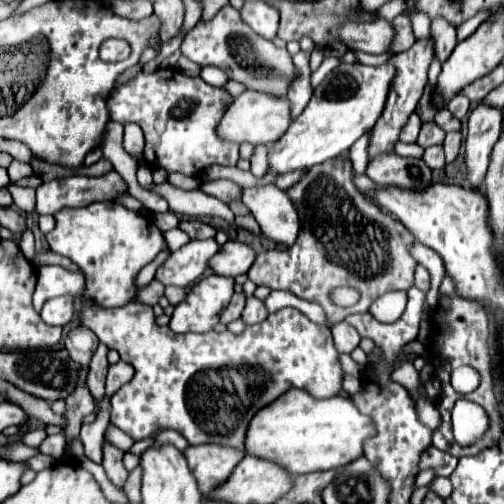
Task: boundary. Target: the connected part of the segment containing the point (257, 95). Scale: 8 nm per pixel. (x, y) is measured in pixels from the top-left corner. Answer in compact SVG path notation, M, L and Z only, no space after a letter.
M244 91L240 97L234 99L234 103L226 109L220 125L218 125L218 135L234 141L234 143L254 143L254 145L270 145L292 123L292 109L286 97L274 97L274 95L262 95L260 91Z

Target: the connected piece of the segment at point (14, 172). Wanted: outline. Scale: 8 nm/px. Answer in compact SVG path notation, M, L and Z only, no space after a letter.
M12 161L10 167L8 167L8 175L10 175L10 181L18 181L18 179L22 179L22 177L32 175L32 167L30 167L28 163Z

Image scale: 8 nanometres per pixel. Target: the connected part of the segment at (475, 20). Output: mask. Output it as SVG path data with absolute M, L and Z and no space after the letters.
M488 11L488 13L478 13L478 15L474 15L472 19L468 19L466 23L462 23L460 27L458 27L458 33L456 33L456 37L458 37L458 41L464 41L468 35L472 35L476 29L478 29L478 25L484 21L484 19L488 19L492 13Z

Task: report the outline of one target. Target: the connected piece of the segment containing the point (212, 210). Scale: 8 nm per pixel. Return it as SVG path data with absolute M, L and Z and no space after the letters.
M170 183L154 185L156 193L162 193L170 205L170 209L180 217L222 217L226 221L234 221L234 213L220 199L202 193L200 189L184 191L176 189Z

